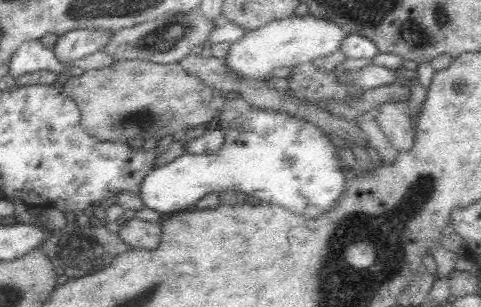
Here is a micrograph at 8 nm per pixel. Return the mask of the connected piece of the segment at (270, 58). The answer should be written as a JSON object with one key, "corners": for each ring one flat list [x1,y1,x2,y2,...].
{"corners":[[289,16,265,26,252,29,240,39,231,43,226,56,227,64,239,76,252,76,263,80,272,75,275,68,287,68,293,64,303,64,309,60,322,61,323,57,339,50,344,38,349,35,335,20,327,16]]}

